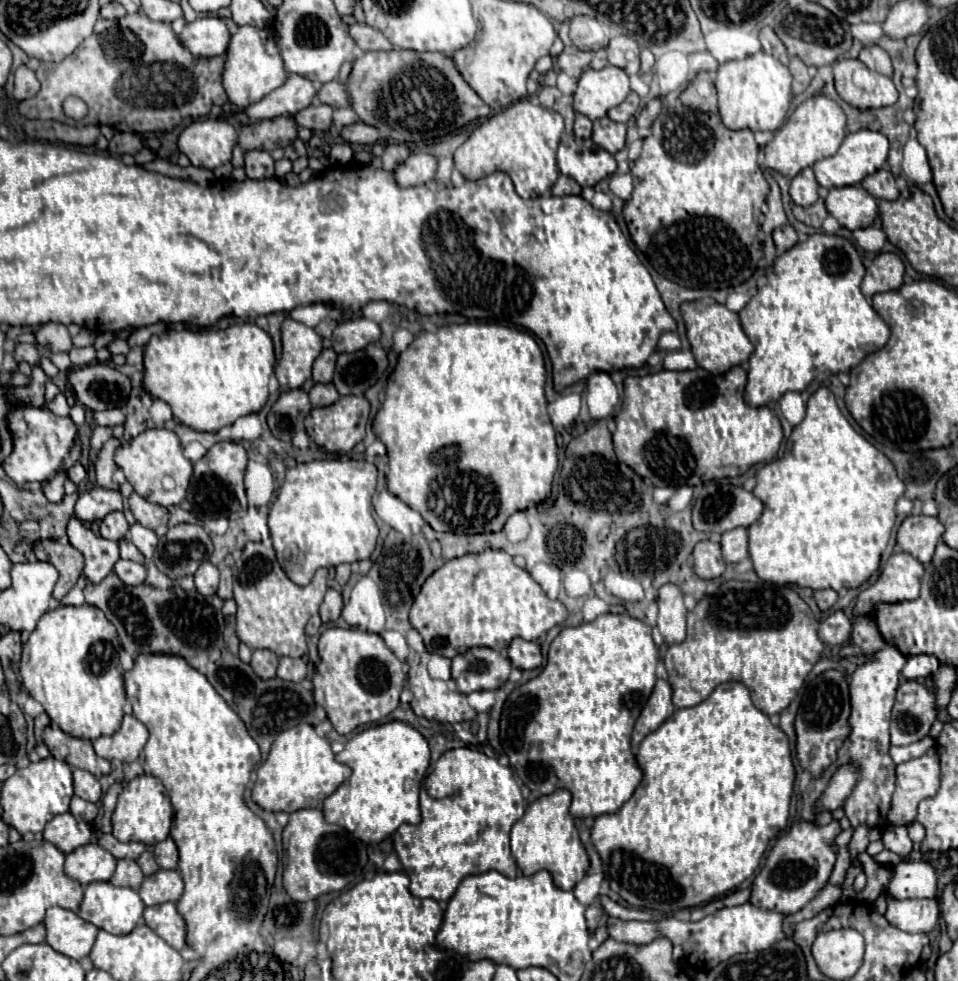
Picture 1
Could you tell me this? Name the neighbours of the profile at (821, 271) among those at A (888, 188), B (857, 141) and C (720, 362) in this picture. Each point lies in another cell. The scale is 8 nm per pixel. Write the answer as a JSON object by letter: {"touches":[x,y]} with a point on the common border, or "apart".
{"A":"apart","B":"apart","C":{"touches":[747,337]}}

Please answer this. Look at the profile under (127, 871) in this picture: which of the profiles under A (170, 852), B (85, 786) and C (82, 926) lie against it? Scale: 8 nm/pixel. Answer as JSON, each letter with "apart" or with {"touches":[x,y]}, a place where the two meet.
{"A":"apart","B":"apart","C":"apart"}

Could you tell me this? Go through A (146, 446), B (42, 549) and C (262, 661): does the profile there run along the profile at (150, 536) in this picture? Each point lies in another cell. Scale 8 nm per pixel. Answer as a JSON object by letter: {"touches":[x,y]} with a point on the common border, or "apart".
{"A":"apart","B":"apart","C":"apart"}

